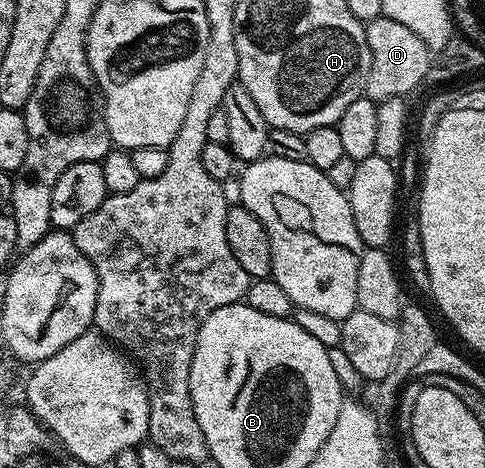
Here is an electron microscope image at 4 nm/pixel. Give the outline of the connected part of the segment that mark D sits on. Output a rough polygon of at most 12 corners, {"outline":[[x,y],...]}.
{"outline":[[401,22],[365,24],[366,99],[410,97],[433,53]]}

